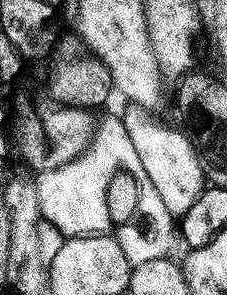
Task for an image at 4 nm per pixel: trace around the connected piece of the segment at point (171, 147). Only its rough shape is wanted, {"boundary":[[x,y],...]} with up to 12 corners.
{"boundary":[[147,109],[121,120],[165,207],[182,219],[207,189],[194,142]]}

